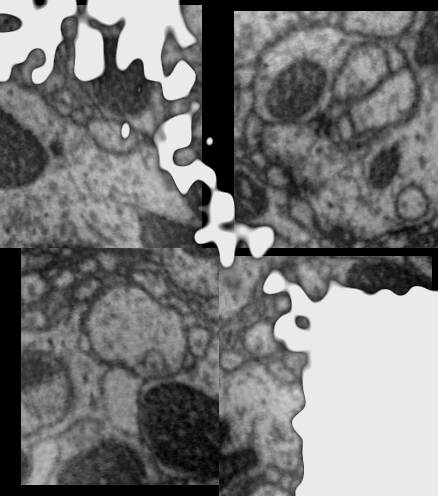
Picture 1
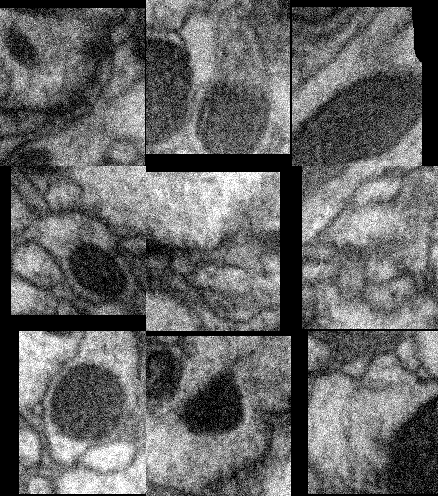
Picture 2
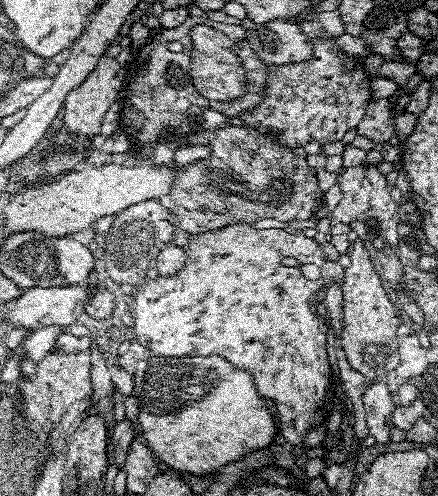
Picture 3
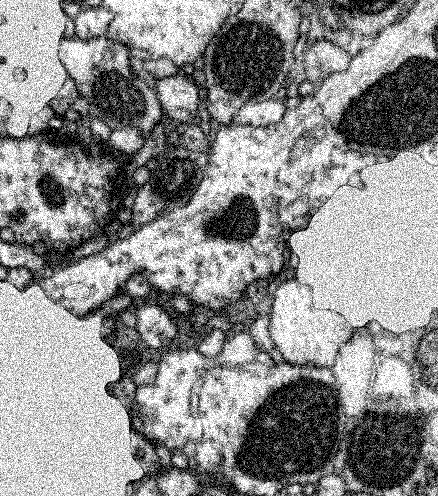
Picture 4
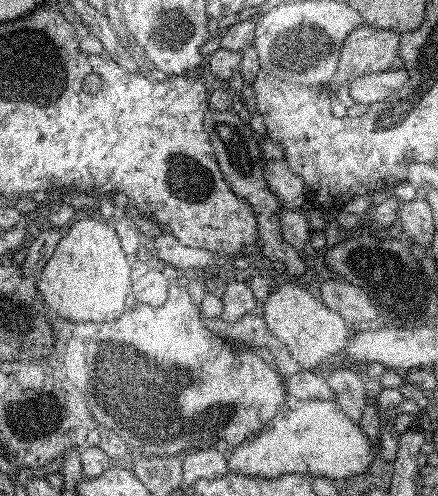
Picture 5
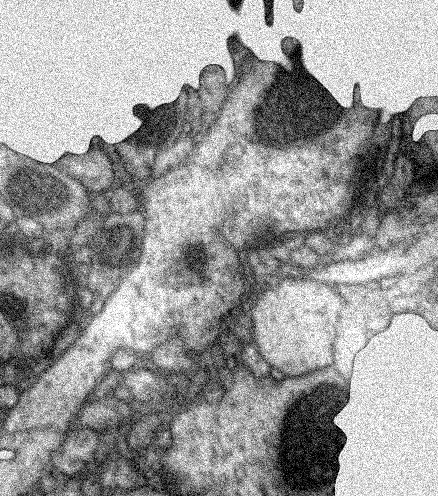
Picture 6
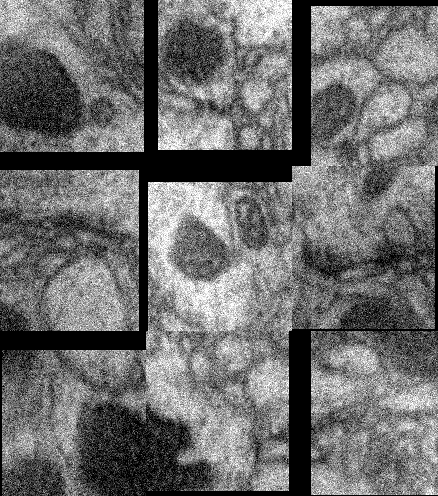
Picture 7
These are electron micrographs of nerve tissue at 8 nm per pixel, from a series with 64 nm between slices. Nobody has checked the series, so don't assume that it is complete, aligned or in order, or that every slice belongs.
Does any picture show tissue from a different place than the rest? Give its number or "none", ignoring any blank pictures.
3

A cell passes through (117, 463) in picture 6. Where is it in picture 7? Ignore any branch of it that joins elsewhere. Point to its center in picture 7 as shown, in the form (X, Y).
(329, 436)

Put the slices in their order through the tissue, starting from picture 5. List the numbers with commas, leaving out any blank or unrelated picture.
5, 7, 1, 2, 4, 6

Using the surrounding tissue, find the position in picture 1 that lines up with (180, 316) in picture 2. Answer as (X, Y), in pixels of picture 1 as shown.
(106, 314)

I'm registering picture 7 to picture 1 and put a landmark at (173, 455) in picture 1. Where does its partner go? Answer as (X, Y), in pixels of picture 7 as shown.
(99, 484)

